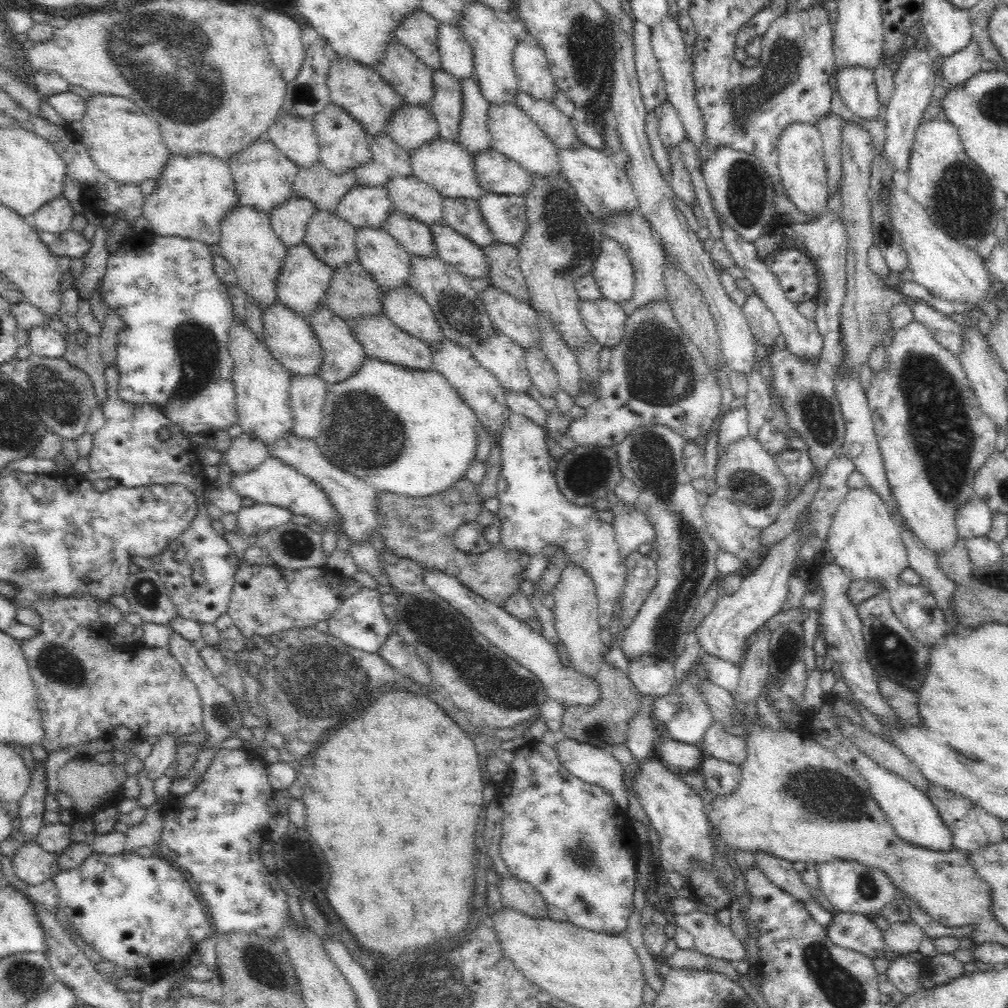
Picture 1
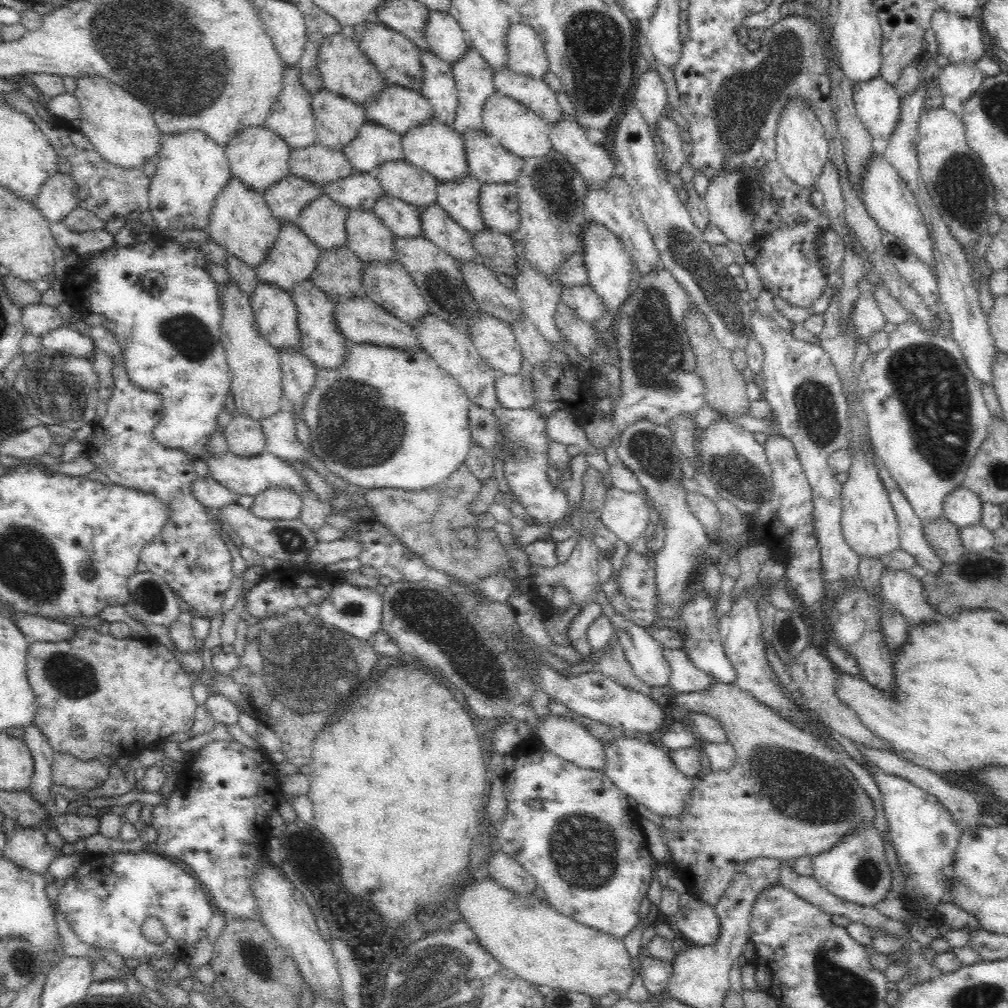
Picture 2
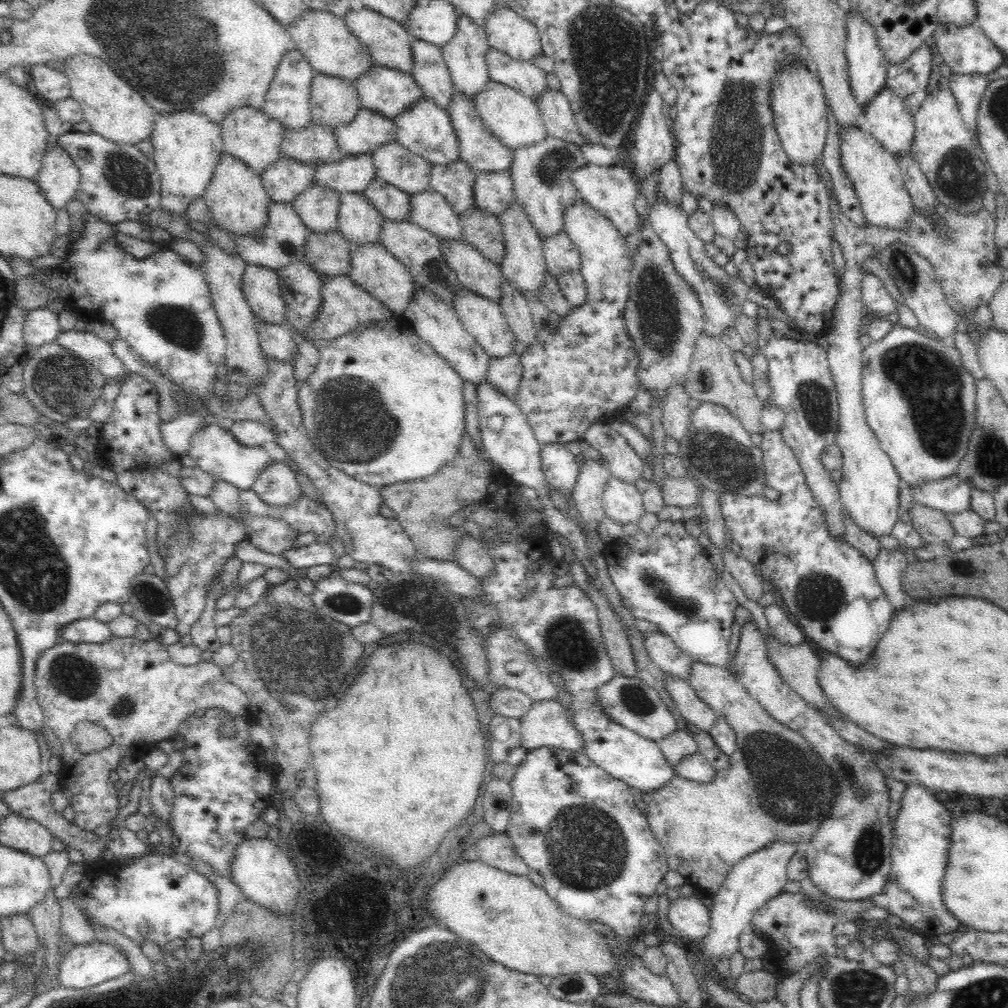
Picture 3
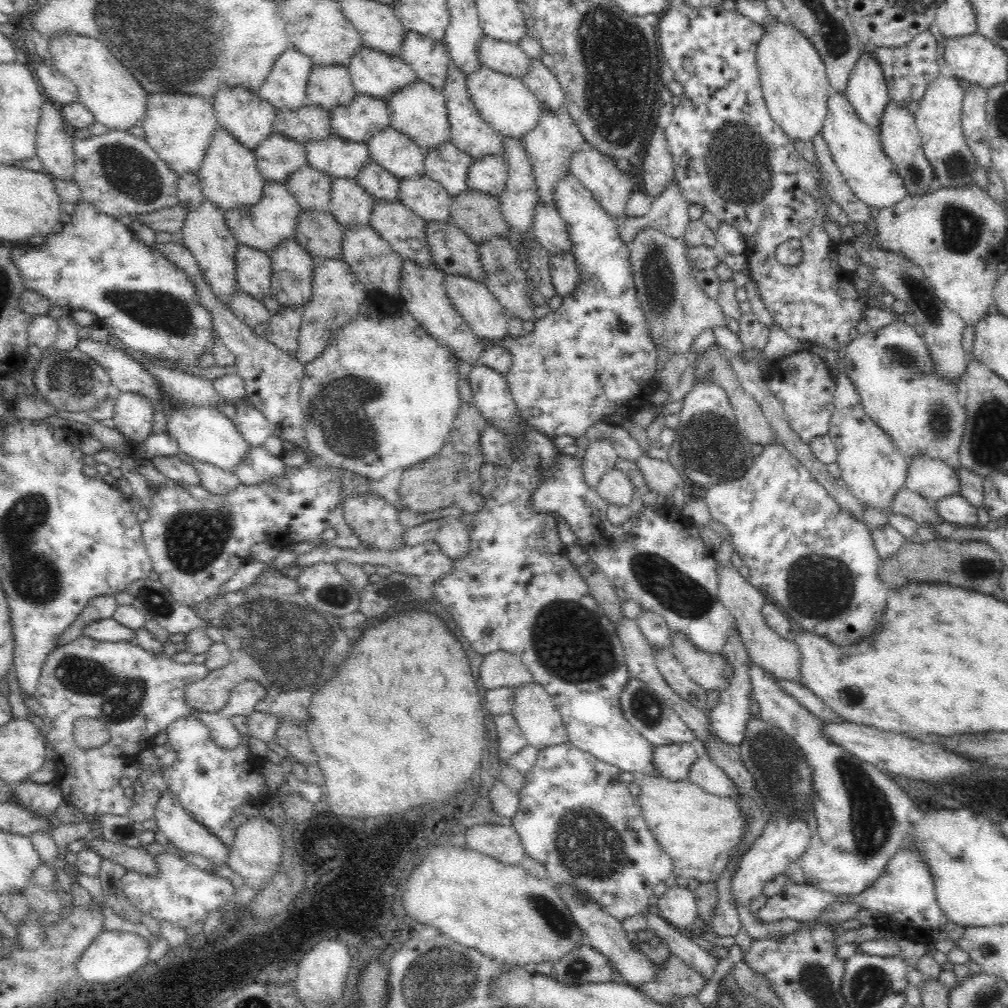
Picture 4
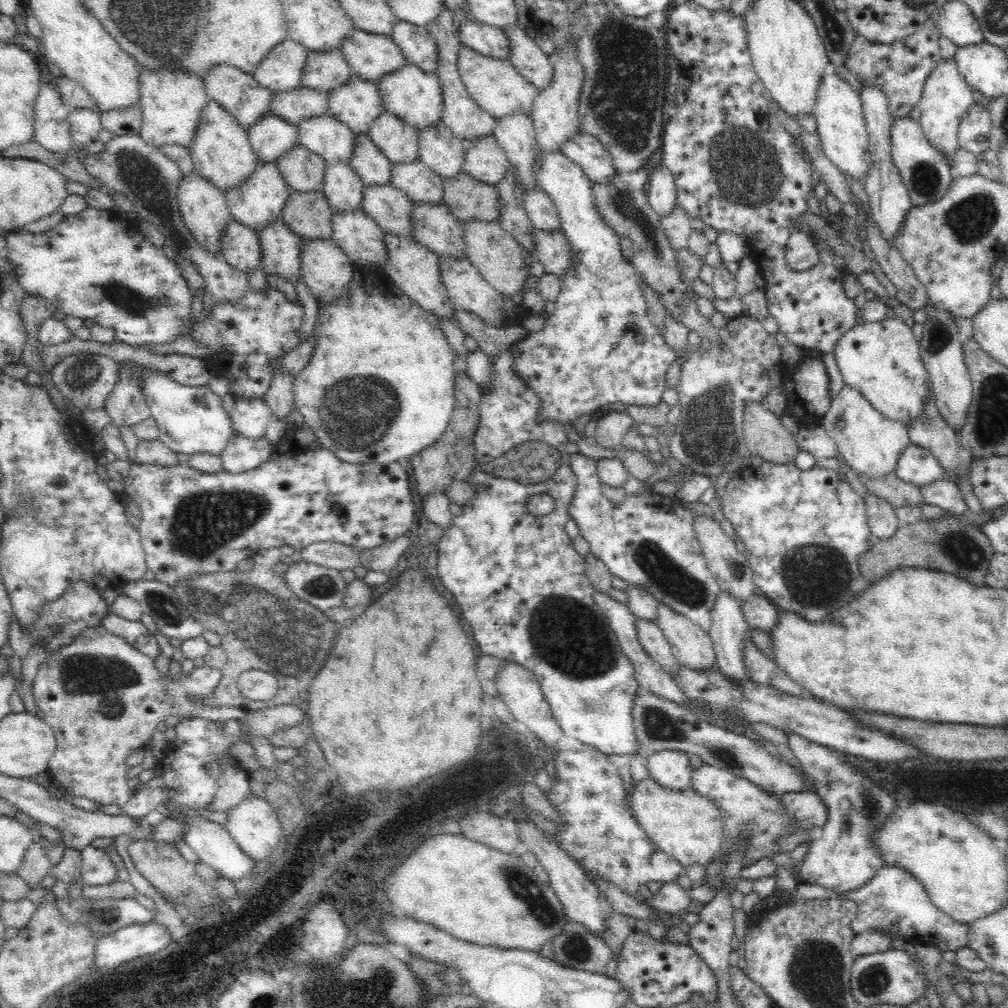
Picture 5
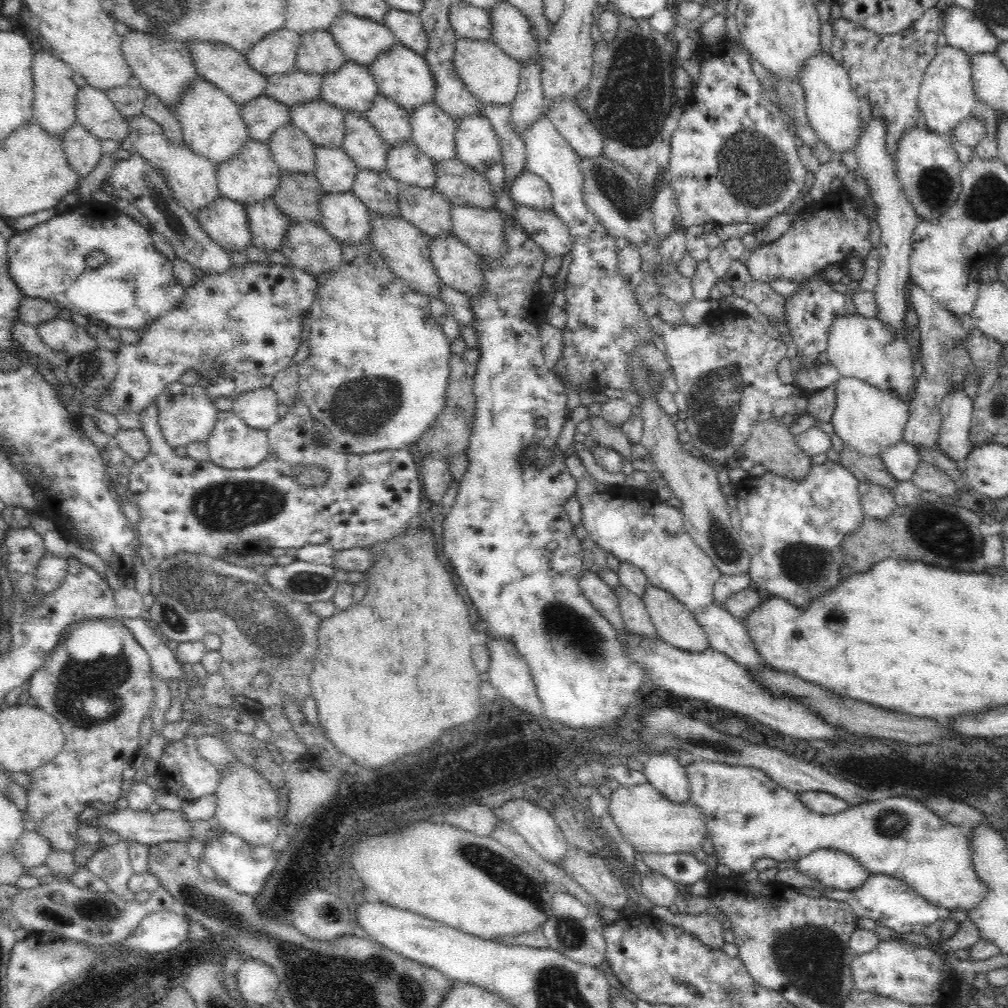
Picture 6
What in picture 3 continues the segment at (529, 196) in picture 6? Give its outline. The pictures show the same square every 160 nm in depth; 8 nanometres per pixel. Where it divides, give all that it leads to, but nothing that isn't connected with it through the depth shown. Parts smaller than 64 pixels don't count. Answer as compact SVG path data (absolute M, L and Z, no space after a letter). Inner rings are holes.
M565 231L543 240L542 246L545 265L550 275L558 278L565 272L580 270L580 251Z

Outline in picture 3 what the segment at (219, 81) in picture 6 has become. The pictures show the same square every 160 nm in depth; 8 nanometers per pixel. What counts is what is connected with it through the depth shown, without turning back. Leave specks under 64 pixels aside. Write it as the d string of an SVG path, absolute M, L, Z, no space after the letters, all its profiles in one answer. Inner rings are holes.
M238 108L227 114L221 127L221 137L224 145L224 152L240 160L248 166L254 174L262 176L268 168L272 168L282 156L281 142L283 139L283 126L264 114L262 110L254 108Z

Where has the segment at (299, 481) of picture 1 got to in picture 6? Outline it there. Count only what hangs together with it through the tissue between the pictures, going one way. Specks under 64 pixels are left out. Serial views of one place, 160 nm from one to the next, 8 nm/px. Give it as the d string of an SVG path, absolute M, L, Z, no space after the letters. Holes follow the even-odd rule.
M180 380L168 384L160 394L155 398L156 407L158 407L158 425L164 435L164 441L170 447L185 447L193 442L206 442L211 435L211 430L215 427L217 412L214 407L214 400L208 396L207 388L199 384L186 386Z

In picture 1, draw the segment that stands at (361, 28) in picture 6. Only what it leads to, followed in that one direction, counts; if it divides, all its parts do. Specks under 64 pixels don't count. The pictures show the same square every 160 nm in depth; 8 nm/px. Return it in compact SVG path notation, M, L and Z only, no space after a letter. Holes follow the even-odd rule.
M402 106L387 122L387 134L407 153L440 138L434 113L420 106Z

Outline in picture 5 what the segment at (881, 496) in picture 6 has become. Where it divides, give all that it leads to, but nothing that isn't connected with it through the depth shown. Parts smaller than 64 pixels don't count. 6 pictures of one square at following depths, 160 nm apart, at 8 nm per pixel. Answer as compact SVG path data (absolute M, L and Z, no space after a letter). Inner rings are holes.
M870 493L865 498L867 520L872 538L892 540L892 536L896 536L900 526L895 509Z

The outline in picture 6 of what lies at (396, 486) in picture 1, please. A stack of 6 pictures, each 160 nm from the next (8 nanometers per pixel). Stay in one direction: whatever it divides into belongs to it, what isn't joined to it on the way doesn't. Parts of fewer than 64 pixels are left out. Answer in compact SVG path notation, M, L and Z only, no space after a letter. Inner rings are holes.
M371 242L359 245L341 245L343 263L328 275L317 276L317 291L310 309L310 334L307 338L309 354L299 365L298 397L308 407L312 418L320 430L324 432L325 442L333 451L349 455L367 455L380 451L413 448L417 440L436 422L446 402L446 391L449 379L451 342L445 337L442 327L433 319L429 306L429 298L414 292L404 280L396 277L394 271L380 257Z

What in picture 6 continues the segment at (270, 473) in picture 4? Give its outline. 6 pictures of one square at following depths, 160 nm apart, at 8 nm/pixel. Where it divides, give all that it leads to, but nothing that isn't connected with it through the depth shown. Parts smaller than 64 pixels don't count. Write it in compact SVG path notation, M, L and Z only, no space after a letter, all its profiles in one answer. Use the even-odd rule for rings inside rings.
M219 410L217 412L215 427L211 430L211 435L208 437L206 444L209 448L209 460L222 468L252 468L268 456L267 430L256 430L248 427L232 410Z

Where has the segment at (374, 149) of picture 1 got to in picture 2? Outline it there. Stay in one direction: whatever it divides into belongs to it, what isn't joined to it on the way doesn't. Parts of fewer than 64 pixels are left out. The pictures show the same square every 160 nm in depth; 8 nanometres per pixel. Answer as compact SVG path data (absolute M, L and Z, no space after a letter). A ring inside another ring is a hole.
M366 121L359 135L343 148L343 153L352 166L354 176L358 174L377 175L382 164L404 162L402 137L388 128Z

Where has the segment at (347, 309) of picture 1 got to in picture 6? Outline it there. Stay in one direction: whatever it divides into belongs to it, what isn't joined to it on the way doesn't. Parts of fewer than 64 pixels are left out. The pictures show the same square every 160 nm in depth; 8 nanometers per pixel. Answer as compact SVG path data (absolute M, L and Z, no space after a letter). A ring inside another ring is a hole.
M283 174L273 199L290 222L320 223L319 200L322 195L323 190L315 174Z

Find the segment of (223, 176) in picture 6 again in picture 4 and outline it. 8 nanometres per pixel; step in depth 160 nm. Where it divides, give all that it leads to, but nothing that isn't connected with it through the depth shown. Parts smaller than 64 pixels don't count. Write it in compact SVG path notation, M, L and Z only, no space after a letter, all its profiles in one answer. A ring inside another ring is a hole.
M265 183L259 203L225 212L226 227L236 237L238 245L264 251L268 254L282 241L295 236L300 207L287 186L280 183Z

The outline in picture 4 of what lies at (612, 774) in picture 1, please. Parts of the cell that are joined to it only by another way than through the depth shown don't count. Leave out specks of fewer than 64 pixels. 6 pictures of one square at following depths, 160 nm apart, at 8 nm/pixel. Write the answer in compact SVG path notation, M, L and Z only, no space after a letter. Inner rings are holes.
M538 683L514 689L512 714L527 744L540 750L569 740L564 721L551 696Z

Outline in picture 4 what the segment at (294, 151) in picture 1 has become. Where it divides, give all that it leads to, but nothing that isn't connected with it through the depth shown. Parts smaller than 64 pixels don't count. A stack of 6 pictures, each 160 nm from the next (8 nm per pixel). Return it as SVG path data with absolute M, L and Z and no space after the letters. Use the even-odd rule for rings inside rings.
M291 44L261 84L259 98L272 104L276 112L296 112L304 108L307 82L313 66L312 60Z

